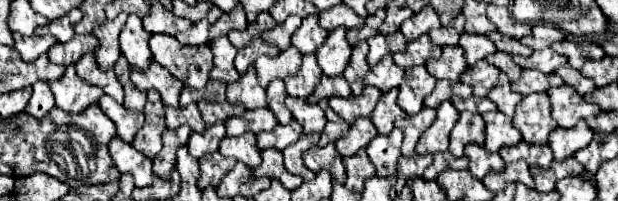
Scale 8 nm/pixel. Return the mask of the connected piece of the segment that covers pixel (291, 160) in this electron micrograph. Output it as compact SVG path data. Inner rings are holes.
M303 134L293 146L287 146L283 150L285 156L285 168L293 174L299 174L303 180L313 180L315 172L311 172L305 164L303 164L303 154L315 146L319 142L319 134Z

